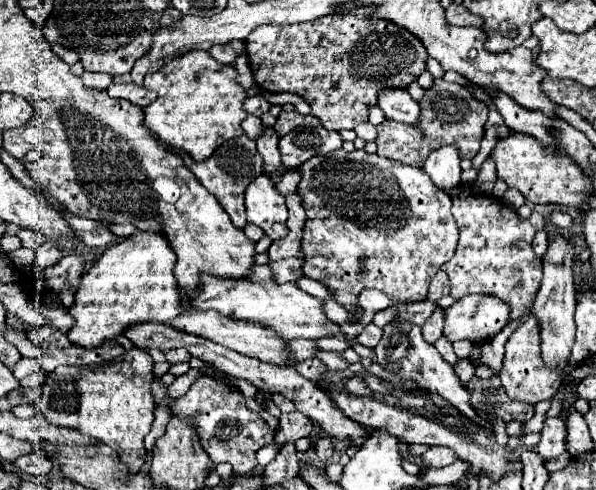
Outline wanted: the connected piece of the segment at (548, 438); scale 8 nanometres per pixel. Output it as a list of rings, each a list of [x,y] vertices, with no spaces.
[[[547,417],[545,427],[541,431],[541,441],[537,445],[537,451],[545,459],[563,453],[565,451],[565,435],[567,435],[565,421],[561,421],[561,417]]]

